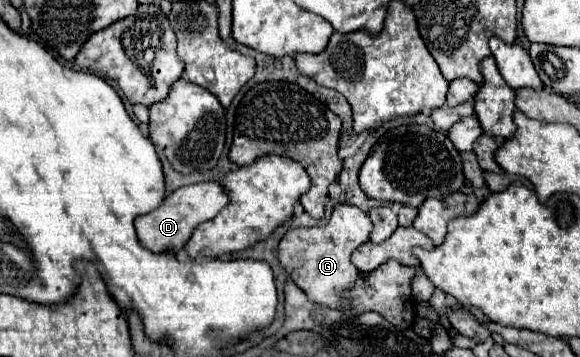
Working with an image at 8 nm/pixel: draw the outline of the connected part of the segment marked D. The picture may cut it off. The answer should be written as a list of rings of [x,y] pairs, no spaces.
[[[209,181],[209,183],[197,183],[197,185],[187,185],[187,187],[179,187],[177,191],[169,193],[161,205],[157,209],[153,209],[151,213],[139,215],[135,219],[135,229],[137,229],[137,239],[139,243],[153,251],[153,253],[161,253],[161,251],[173,251],[177,253],[193,235],[195,227],[201,221],[213,219],[223,207],[225,203],[229,203],[225,191],[221,189],[221,185],[217,181]]]

